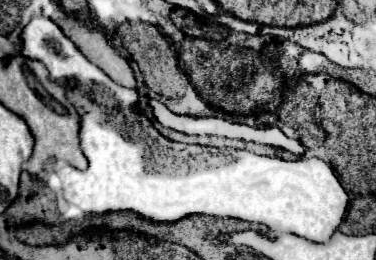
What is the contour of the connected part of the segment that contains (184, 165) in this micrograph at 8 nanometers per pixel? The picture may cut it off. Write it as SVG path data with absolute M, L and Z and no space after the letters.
M35 16L21 36L25 40L21 56L39 58L47 66L51 78L75 78L79 82L77 90L65 90L65 94L81 114L81 148L89 160L89 168L85 172L79 172L73 166L61 166L57 168L57 174L63 180L67 202L79 206L87 216L109 212L133 212L143 220L159 224L173 224L193 214L235 218L243 222L263 224L277 234L297 234L301 238L307 238L309 242L329 242L329 238L345 220L349 196L341 186L339 178L335 176L333 168L323 160L301 158L295 162L287 162L245 150L219 150L209 146L171 142L163 138L145 116L135 114L131 110L137 102L137 92L119 86L101 68L91 64L75 48L75 44L59 30L59 26L47 16Z

